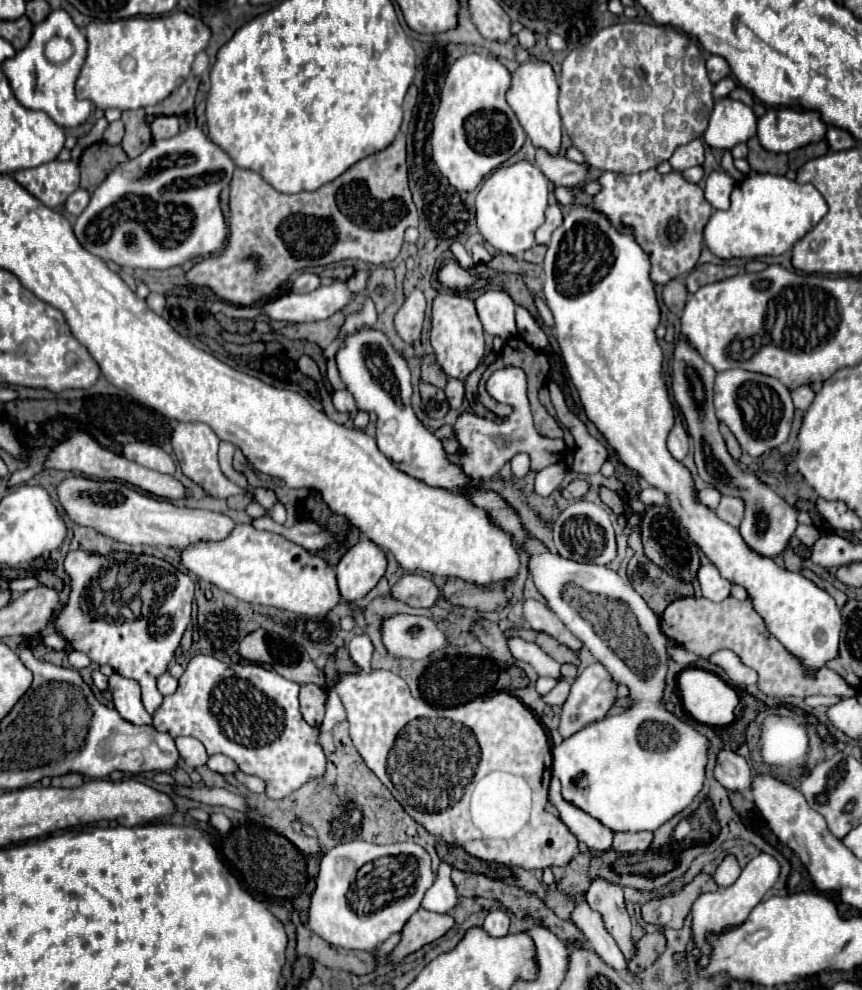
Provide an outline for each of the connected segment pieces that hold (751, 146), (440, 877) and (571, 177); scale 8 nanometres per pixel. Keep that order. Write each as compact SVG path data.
M752 137L748 141L748 163L754 173L774 173L774 175L786 175L788 171L788 155L786 153L774 153L760 145L758 137Z
M440 863L432 887L424 893L422 905L428 911L434 913L448 913L450 909L456 909L460 905L460 895L456 891L456 885L450 879L452 867L448 863Z
M546 149L536 151L536 165L540 171L556 185L578 185L590 177L590 167L586 163L576 163L564 155L552 155Z

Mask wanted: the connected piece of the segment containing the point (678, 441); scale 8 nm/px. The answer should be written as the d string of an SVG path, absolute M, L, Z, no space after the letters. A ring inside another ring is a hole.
M676 423L668 435L668 451L672 453L674 459L682 461L688 453L688 433L682 423Z

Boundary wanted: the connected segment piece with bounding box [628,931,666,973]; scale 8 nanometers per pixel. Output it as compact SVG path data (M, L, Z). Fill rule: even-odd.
M654 931L654 933L646 933L634 945L636 945L636 955L628 963L630 973L638 973L638 971L644 971L646 967L650 967L654 963L654 959L664 951L666 939L664 939L662 931Z

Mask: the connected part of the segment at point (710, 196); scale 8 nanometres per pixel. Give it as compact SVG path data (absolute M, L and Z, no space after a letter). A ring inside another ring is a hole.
M714 171L708 179L706 179L706 201L714 207L714 209L728 209L730 207L730 193L734 189L734 179L730 175L726 175L724 171Z

